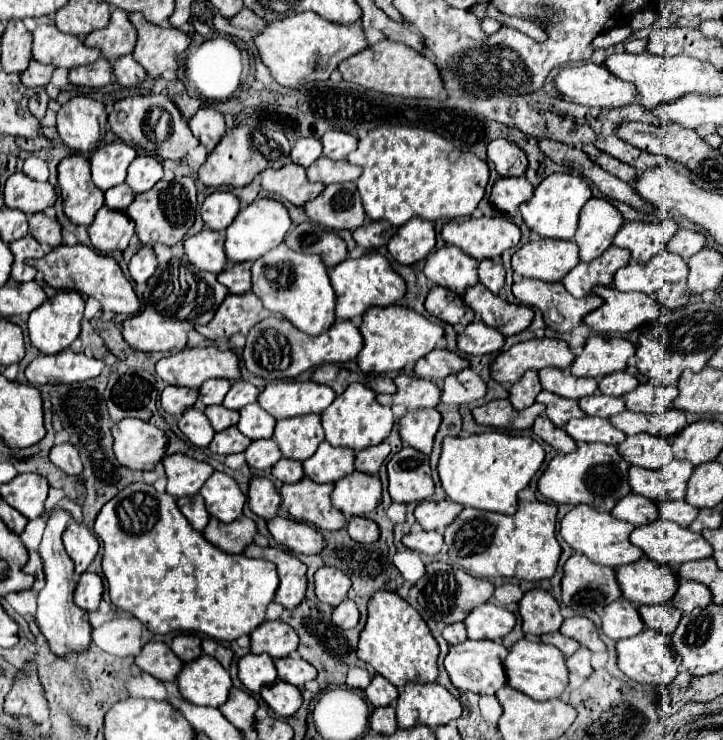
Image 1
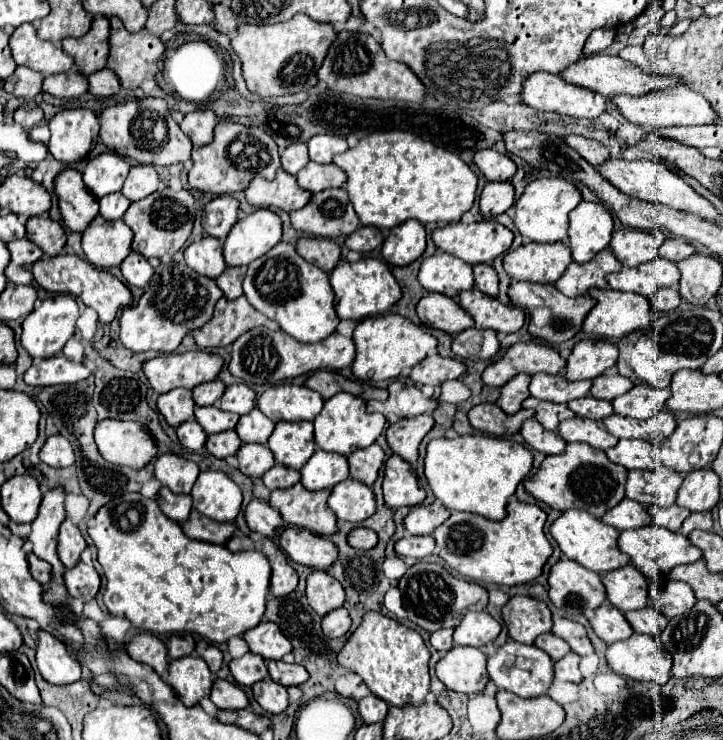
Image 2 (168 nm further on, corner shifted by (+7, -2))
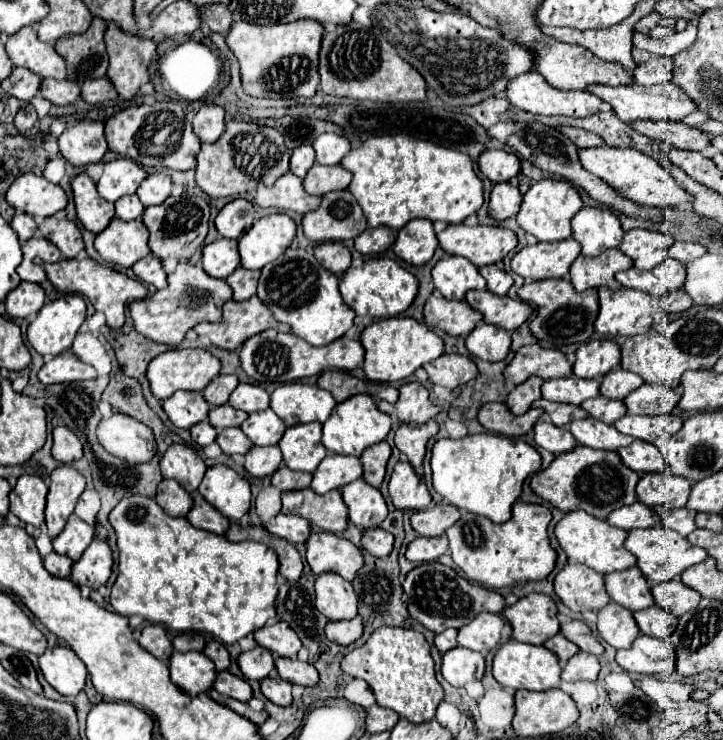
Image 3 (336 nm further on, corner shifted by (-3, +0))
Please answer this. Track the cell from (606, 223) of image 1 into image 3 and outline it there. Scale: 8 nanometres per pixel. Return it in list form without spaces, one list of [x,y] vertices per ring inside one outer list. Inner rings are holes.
[[[584,206],[574,218],[572,218],[572,236],[580,242],[582,246],[582,254],[584,256],[600,256],[604,250],[616,248],[624,236],[624,230],[620,226],[620,220],[616,218],[614,212],[610,212],[608,208],[592,208],[592,206]]]

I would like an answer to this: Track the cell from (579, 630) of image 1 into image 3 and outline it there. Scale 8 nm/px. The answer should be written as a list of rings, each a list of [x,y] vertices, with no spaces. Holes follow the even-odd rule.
[[[572,620],[572,622],[562,624],[560,632],[568,640],[576,642],[576,646],[580,646],[582,652],[588,652],[588,654],[594,654],[594,656],[600,656],[604,652],[604,646],[592,636],[590,628],[582,620]]]

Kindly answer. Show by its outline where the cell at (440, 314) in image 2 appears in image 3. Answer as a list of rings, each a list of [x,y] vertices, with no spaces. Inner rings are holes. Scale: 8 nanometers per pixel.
[[[430,296],[424,306],[424,322],[452,336],[468,336],[476,328],[476,324],[482,322],[482,316],[464,300]]]

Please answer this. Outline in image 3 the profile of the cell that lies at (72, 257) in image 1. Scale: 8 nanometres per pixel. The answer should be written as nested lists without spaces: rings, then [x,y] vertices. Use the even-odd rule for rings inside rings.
[[[84,258],[84,260],[58,260],[56,264],[44,264],[44,270],[48,274],[48,280],[52,282],[52,286],[58,292],[72,292],[72,294],[82,294],[86,296],[92,306],[100,312],[106,314],[106,324],[110,328],[120,328],[124,324],[124,312],[126,306],[134,300],[142,300],[148,296],[148,288],[142,282],[136,282],[132,278],[128,278],[122,272],[112,270],[110,266],[98,264],[92,258]]]

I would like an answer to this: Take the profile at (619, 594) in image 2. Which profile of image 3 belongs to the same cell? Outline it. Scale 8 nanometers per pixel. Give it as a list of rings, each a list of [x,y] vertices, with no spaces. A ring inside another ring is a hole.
[[[638,566],[608,574],[606,576],[606,590],[616,604],[620,604],[632,612],[654,604],[654,596],[650,592],[648,580],[644,578],[644,574],[640,572]]]

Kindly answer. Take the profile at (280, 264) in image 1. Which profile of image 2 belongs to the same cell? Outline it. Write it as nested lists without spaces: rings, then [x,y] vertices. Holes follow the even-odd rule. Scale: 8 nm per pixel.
[[[280,242],[248,266],[244,296],[258,312],[278,322],[286,334],[302,344],[314,344],[328,338],[340,322],[334,310],[334,292],[328,284],[328,274],[306,262],[292,244]]]

